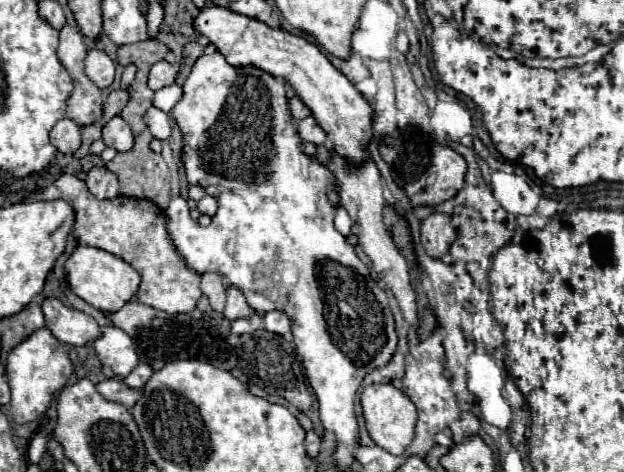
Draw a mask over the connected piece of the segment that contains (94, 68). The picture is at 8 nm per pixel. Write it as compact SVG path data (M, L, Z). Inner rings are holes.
M91 49L85 59L85 75L99 87L105 89L113 83L115 77L115 63L107 57L105 51Z

